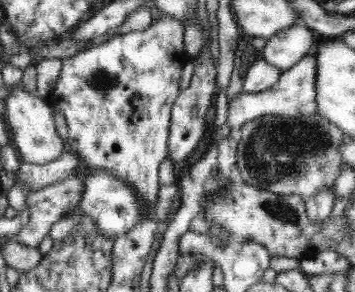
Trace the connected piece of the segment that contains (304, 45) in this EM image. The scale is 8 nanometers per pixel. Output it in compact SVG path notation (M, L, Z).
M305 25L290 26L267 40L262 50L263 58L285 71L307 54L311 54L313 44L314 34L311 29Z

